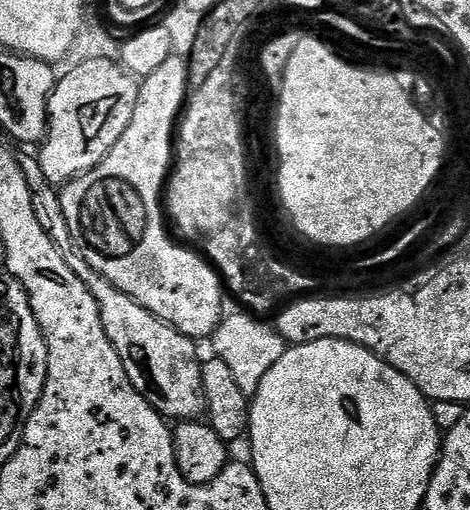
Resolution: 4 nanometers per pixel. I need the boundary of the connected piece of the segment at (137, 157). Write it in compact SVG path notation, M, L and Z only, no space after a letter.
M175 52L171 54L168 60L164 60L164 64L160 64L160 68L156 68L156 72L145 75L141 79L138 87L138 103L132 112L132 120L124 128L124 136L120 136L120 140L116 140L116 144L112 148L112 152L108 152L108 156L104 156L104 160L96 167L95 170L90 170L87 174L82 174L79 178L73 178L71 182L66 183L60 190L60 201L62 204L62 215L70 229L70 235L74 238L74 245L77 249L82 251L86 257L86 263L90 265L101 278L106 278L112 283L117 290L126 294L132 300L140 303L149 314L155 314L161 322L167 322L173 330L179 330L185 338L192 338L195 340L209 339L210 335L214 333L218 323L224 317L224 309L222 310L222 290L224 294L224 282L220 277L219 271L201 253L189 250L191 247L177 246L176 243L170 239L170 234L166 231L166 222L162 219L164 215L164 187L168 182L168 175L172 170L172 147L175 145L176 127L180 122L180 115L183 113L184 107L188 101L188 87L191 85L192 79L190 76L189 65L184 61L183 55Z

